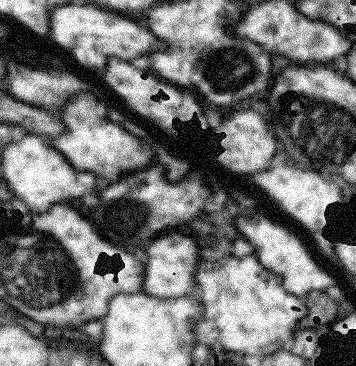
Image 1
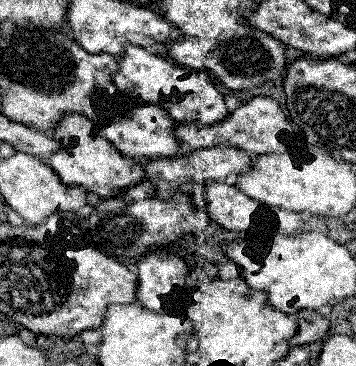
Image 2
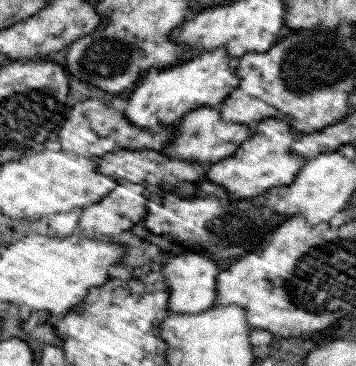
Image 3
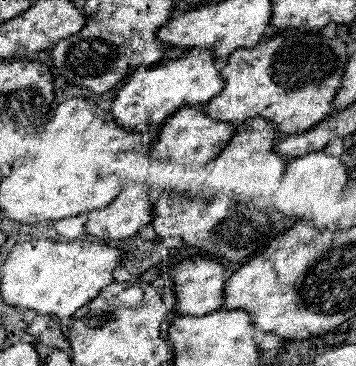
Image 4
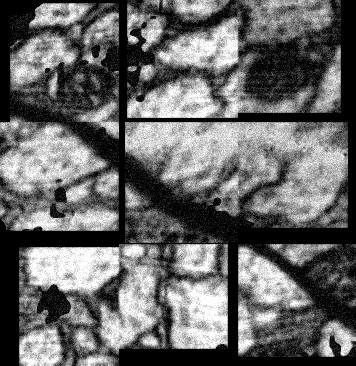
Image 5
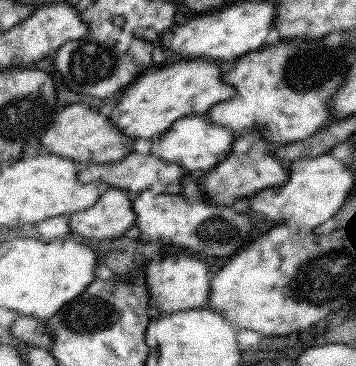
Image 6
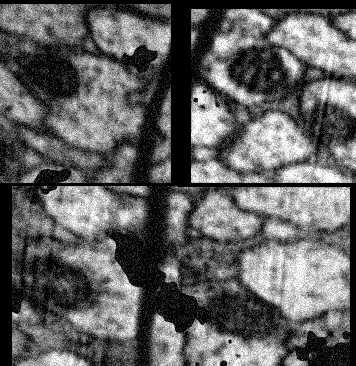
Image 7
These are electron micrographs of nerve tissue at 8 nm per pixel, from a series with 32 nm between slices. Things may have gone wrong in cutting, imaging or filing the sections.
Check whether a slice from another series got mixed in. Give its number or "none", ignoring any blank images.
none

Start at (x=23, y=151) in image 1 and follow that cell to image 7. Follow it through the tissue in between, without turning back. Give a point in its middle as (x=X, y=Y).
(x=73, y=195)

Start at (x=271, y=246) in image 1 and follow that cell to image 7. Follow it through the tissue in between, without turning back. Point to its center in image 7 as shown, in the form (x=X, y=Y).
(x=302, y=279)

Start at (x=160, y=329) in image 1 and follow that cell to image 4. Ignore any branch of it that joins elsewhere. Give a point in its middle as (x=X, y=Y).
(x=211, y=350)

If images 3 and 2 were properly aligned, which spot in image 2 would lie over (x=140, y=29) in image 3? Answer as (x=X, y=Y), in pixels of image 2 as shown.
(x=215, y=29)

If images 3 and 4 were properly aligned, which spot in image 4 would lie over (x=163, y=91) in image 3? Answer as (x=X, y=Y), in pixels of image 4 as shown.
(x=152, y=88)

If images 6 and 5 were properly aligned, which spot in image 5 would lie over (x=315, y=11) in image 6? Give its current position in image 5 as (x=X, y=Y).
(x=282, y=18)

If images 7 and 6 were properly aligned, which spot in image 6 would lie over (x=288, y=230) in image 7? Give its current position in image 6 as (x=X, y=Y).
(x=42, y=230)

